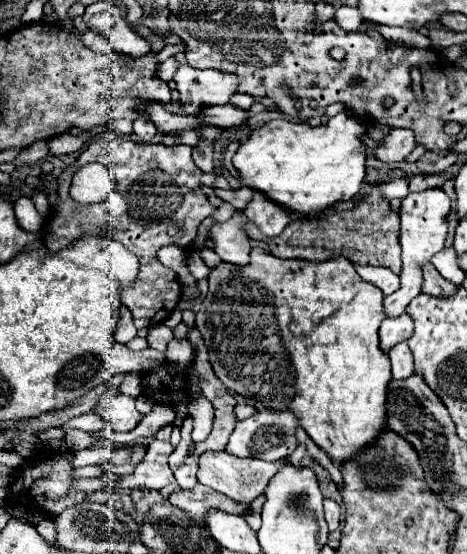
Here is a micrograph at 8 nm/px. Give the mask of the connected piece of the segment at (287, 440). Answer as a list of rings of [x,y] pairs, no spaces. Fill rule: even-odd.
[[[259,411],[259,413],[251,415],[249,419],[243,419],[237,423],[235,431],[229,437],[225,451],[235,457],[257,457],[263,461],[283,461],[297,447],[297,439],[295,439],[297,425],[299,425],[297,417],[289,411],[281,411],[281,413]]]

